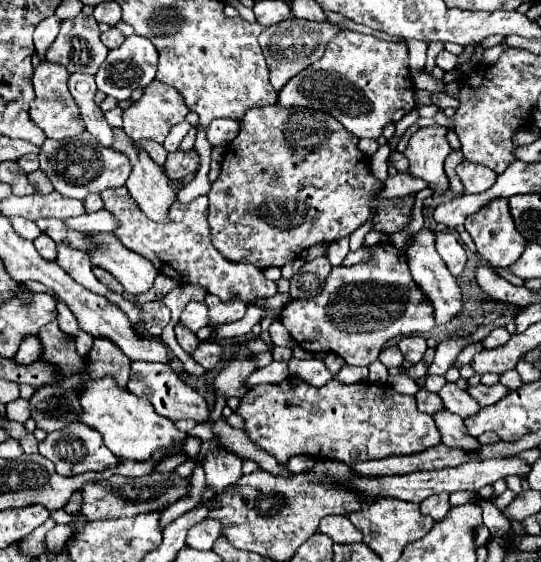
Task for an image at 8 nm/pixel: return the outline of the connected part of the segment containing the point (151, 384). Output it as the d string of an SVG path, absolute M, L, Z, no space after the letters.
M146 361L132 363L128 391L138 397L146 397L154 405L158 415L168 417L172 421L192 419L196 423L210 423L210 407L204 401L204 397L198 395L192 387L188 387L166 363L146 363Z

